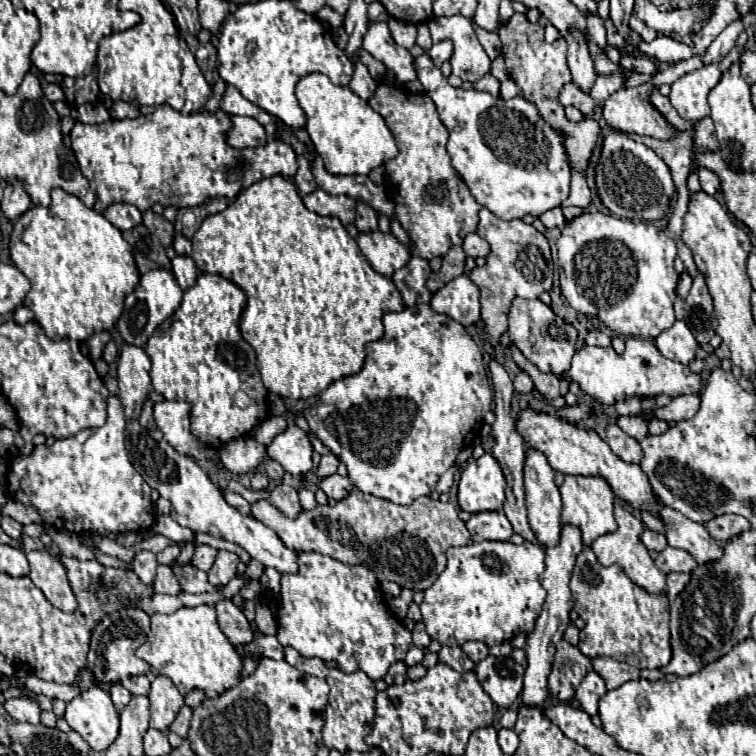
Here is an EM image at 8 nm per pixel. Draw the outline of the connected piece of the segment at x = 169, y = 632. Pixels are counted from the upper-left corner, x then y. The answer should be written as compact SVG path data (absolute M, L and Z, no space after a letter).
M211 605L181 607L171 615L155 613L151 617L151 633L137 649L137 657L147 661L155 673L167 675L181 695L201 689L205 691L207 699L215 699L227 689L235 687L243 669L243 657L219 629L215 609Z

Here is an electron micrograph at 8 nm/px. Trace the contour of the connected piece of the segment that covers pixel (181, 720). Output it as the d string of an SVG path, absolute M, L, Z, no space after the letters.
M183 707L183 709L179 709L179 713L177 713L175 721L169 725L169 731L177 733L179 737L183 737L183 739L185 739L185 737L187 737L187 731L189 731L191 713L193 713L193 709L191 709L191 707Z

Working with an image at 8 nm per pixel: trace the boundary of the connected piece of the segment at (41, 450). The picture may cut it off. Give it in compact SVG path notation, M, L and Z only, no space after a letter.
M115 395L109 397L107 401L107 423L103 427L83 429L75 437L57 439L51 447L47 445L35 447L29 457L15 457L11 461L11 469L7 475L7 489L13 501L37 507L47 525L67 533L97 533L97 535L105 535L105 531L141 533L147 531L155 521L151 487L143 481L141 473L131 465L125 451L125 415Z

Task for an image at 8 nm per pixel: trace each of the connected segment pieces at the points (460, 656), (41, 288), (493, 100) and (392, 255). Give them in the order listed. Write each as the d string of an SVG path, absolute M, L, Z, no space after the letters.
M441 647L441 651L437 653L439 661L457 669L457 671L473 671L475 665L473 661L469 661L469 657L465 657L465 653L461 651L461 647Z
M53 189L53 203L47 209L31 207L15 221L13 233L9 237L9 251L15 267L31 283L31 291L25 297L25 307L33 311L35 321L45 329L49 339L67 337L85 341L93 333L113 329L123 313L125 297L139 285L139 271L131 245L123 239L121 231L101 213L85 207L79 197L65 193L63 189Z
M427 55L415 59L415 69L449 131L447 151L451 165L483 207L499 219L511 221L523 219L525 215L539 217L567 199L571 169L561 145L561 135L537 117L537 109L533 109L529 101L523 97L505 101L475 89L455 89Z
M361 233L357 237L357 245L367 257L369 265L387 279L391 279L393 273L405 267L411 259L409 249L403 247L391 233Z

